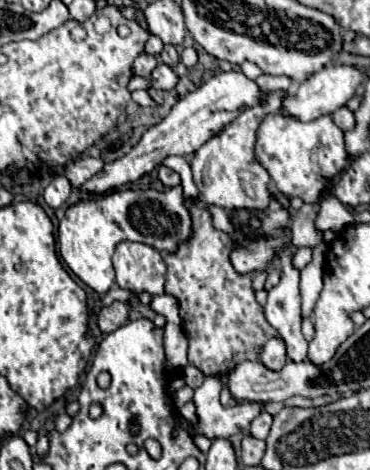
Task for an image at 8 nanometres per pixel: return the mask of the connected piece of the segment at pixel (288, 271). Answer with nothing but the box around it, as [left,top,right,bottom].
[263,247,307,359]

